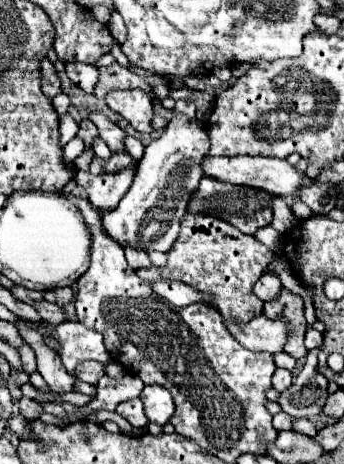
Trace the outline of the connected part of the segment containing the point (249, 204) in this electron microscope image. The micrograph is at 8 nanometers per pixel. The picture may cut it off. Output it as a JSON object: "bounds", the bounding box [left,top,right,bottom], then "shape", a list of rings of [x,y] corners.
{"bounds":[187,177,273,233],"shape":[[[203,177],[203,181],[199,183],[199,189],[195,191],[195,197],[191,197],[191,205],[187,205],[187,213],[213,215],[217,219],[223,219],[235,225],[243,233],[255,233],[259,227],[271,225],[271,219],[273,219],[269,193],[247,189],[247,187],[237,187],[237,185],[227,185],[211,177]]]}

